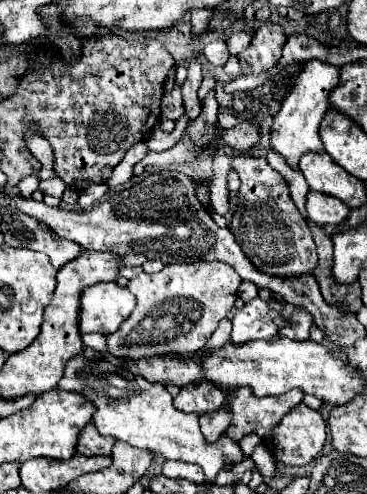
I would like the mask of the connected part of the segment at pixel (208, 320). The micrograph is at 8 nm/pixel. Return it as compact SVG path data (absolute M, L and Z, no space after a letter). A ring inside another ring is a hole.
M198 261L198 263L180 263L180 265L174 263L174 265L166 265L160 273L136 275L134 279L128 281L128 291L132 295L136 295L138 303L136 303L134 311L130 313L130 317L120 325L120 329L106 337L110 353L114 357L120 357L120 355L148 357L148 355L156 355L156 353L164 355L168 351L176 351L176 353L200 351L208 343L212 333L216 331L218 323L234 307L240 283L242 283L240 275L236 275L236 271L232 271L232 267L228 267L220 261L214 261L214 263Z

